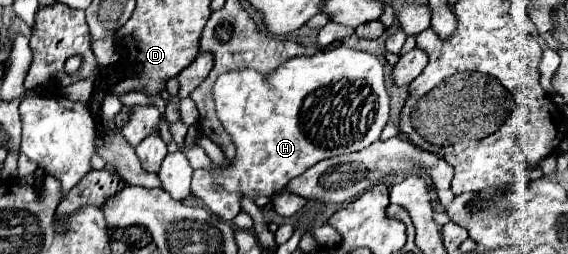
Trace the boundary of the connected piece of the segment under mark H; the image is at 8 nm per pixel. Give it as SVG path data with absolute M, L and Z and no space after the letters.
M345 45L323 49L315 55L293 57L269 75L261 75L255 69L227 71L215 81L211 95L215 113L235 143L237 155L235 159L227 161L225 167L215 165L215 171L193 171L191 195L199 197L207 209L223 221L235 219L235 215L241 211L243 197L249 197L251 201L255 201L259 195L271 197L275 191L281 191L293 177L299 177L315 163L369 147L379 139L385 123L389 121L389 95L385 89L383 61L367 51L351 49Z

